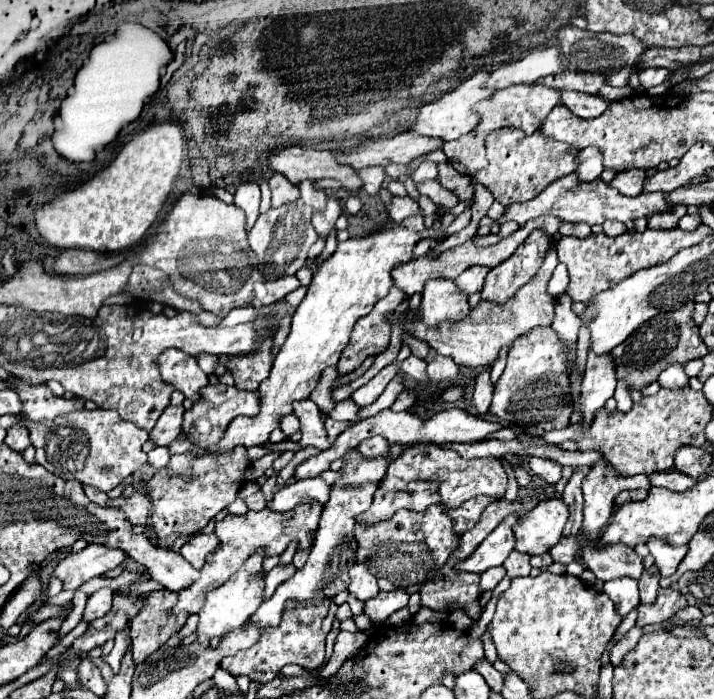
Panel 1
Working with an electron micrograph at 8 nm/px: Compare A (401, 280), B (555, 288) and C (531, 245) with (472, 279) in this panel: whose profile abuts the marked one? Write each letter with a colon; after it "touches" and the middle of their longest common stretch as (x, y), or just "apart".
A: touches (474, 266)
B: apart
C: touches (484, 280)

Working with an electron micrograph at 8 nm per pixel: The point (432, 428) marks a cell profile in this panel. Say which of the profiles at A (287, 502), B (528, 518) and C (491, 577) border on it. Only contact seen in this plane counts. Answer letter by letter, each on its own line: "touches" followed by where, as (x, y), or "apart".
A: touches (305, 478)
B: apart
C: apart

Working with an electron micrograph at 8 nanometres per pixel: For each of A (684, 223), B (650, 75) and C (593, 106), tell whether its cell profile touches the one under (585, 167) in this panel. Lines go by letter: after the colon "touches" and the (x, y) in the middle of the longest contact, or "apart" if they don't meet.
A: apart
B: apart
C: apart

